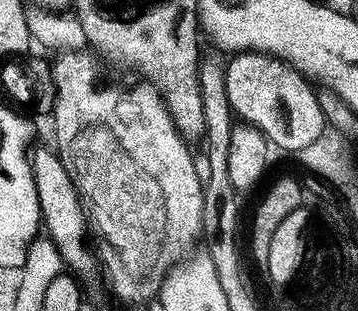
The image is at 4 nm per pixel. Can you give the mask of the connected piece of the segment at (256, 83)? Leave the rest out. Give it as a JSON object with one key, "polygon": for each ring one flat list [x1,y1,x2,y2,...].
{"polygon":[[240,52,231,60,234,61,226,68,226,100,230,103,231,110,242,119,239,121,245,122,249,127,259,128,275,149,283,148,290,154,296,154,302,147,316,142,327,131,328,125,311,81,291,64,265,52]]}

